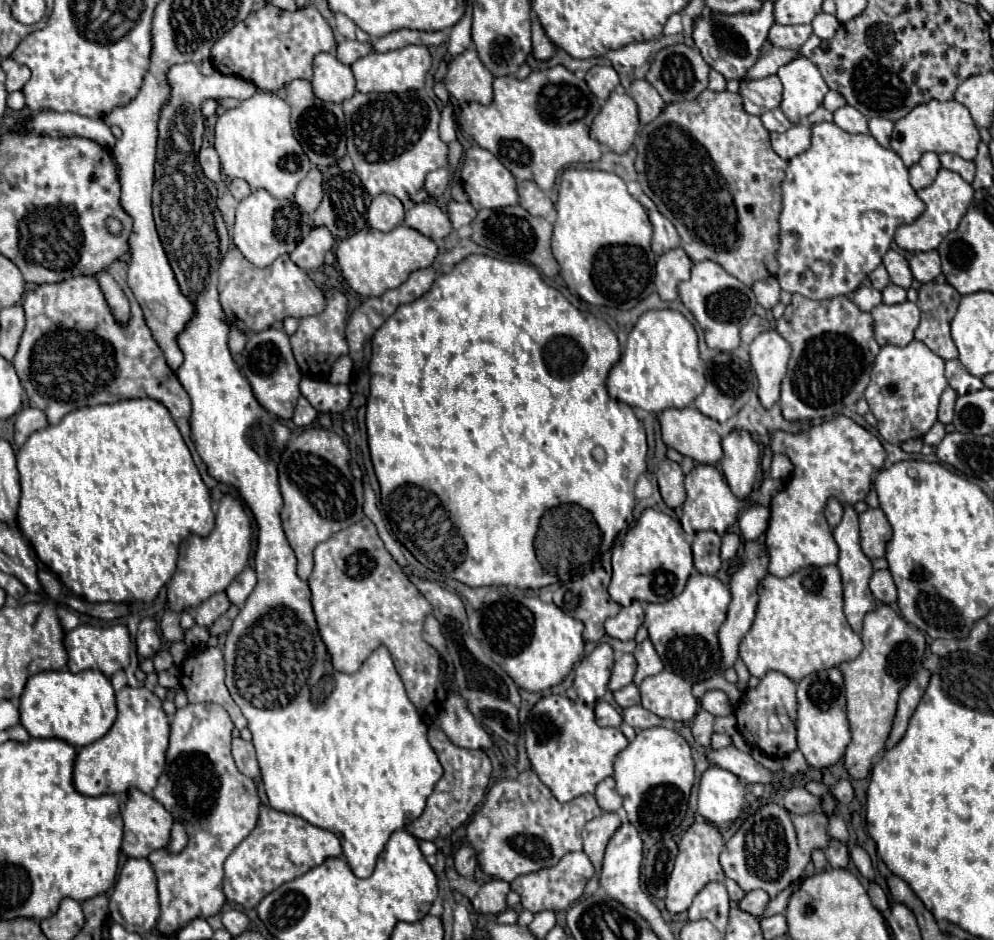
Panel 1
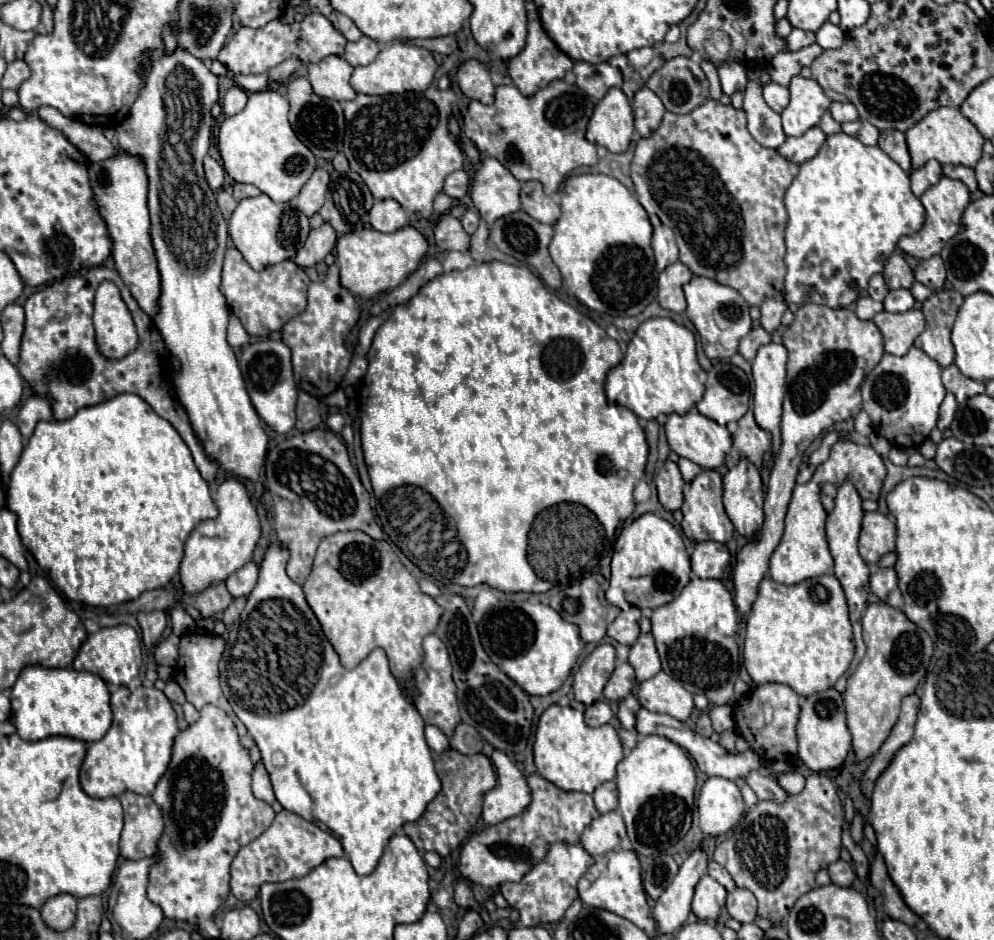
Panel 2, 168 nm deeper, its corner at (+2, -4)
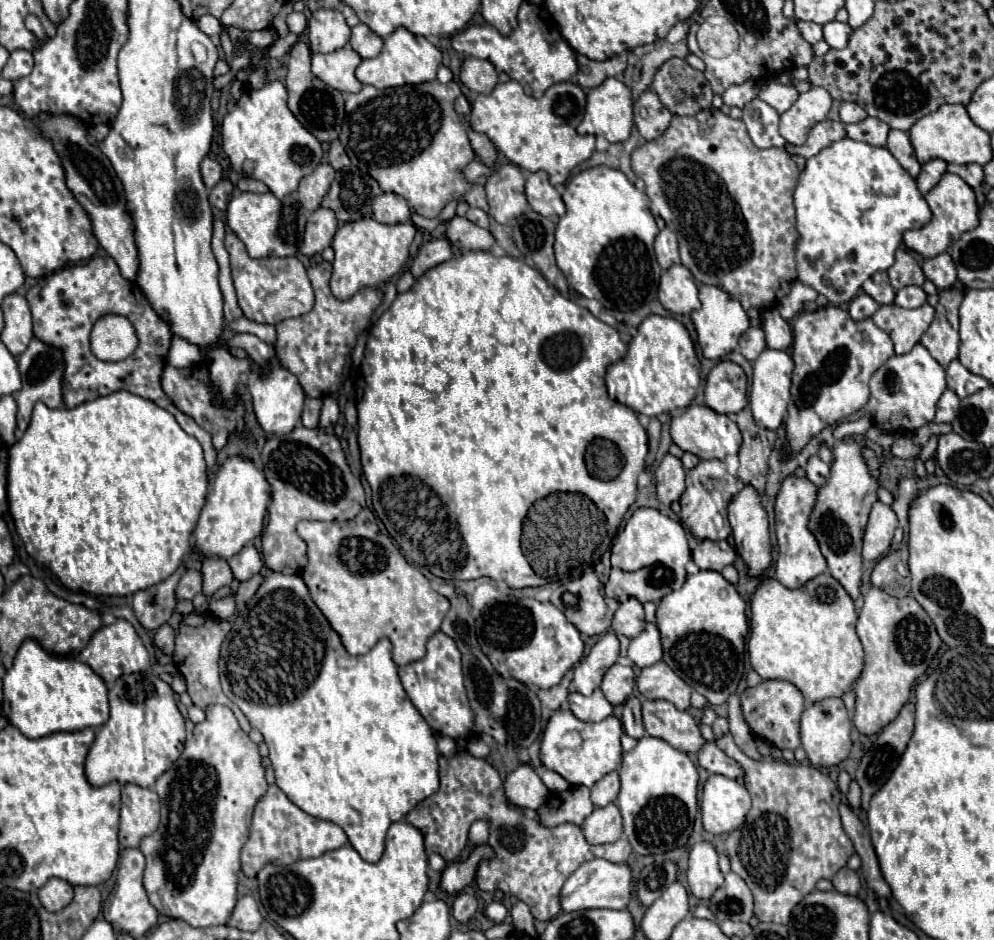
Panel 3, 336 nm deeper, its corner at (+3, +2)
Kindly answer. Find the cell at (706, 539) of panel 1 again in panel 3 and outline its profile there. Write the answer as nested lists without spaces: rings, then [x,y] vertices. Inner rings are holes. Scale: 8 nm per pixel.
[[[700,541],[692,551],[692,559],[700,569],[722,571],[726,565],[734,563],[736,551],[728,545],[728,541]]]

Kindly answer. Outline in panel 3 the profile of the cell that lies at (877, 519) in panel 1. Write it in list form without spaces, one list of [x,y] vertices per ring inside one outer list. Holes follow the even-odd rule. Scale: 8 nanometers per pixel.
[[[876,501],[870,511],[870,519],[864,531],[864,549],[862,549],[862,559],[864,561],[876,561],[890,549],[890,541],[894,537],[894,529],[898,527],[898,519],[894,511]]]

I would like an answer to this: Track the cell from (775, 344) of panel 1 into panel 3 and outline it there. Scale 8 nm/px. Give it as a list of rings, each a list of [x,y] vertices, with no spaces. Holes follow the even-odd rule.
[[[764,349],[760,357],[754,361],[754,375],[750,387],[750,408],[756,425],[764,429],[776,431],[782,425],[782,419],[787,416],[788,401],[790,401],[790,373],[792,373],[792,359],[788,351],[778,349]]]

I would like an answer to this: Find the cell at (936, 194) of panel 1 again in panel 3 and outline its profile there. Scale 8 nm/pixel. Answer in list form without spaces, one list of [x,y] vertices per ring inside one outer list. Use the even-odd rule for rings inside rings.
[[[952,173],[942,175],[938,185],[926,193],[926,201],[928,201],[928,207],[932,211],[930,223],[926,223],[920,229],[912,229],[912,231],[904,233],[904,245],[908,249],[920,253],[924,259],[944,253],[952,241],[956,241],[962,233],[972,231],[978,225],[976,195],[960,177],[956,177]]]

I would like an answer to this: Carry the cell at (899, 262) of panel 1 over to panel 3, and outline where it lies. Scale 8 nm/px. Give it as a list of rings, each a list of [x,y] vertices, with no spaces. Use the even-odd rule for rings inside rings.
[[[906,249],[896,251],[896,263],[888,269],[888,277],[896,291],[906,285],[922,285],[926,279],[920,265]]]

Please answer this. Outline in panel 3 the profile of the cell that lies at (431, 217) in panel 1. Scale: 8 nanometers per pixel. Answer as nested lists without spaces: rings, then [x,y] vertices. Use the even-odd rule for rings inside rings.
[[[458,215],[446,223],[446,239],[460,251],[488,251],[494,245],[488,229],[482,229],[466,217]]]

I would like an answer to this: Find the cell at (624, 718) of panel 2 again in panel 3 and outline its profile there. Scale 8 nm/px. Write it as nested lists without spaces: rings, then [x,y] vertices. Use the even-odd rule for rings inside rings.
[[[628,697],[628,701],[624,703],[622,725],[624,725],[624,731],[626,731],[630,737],[634,737],[634,739],[640,739],[640,737],[646,735],[644,725],[642,725],[640,699],[638,699],[638,697]]]

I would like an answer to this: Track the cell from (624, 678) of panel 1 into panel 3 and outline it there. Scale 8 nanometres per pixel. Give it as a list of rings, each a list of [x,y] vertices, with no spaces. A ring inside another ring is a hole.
[[[620,663],[612,665],[606,671],[600,689],[612,705],[622,705],[632,695],[632,689],[634,689],[634,671],[632,671],[632,667],[624,667]]]

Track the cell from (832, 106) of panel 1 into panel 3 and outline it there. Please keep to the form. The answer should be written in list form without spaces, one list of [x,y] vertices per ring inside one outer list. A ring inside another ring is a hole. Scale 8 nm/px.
[[[854,101],[840,103],[840,119],[842,119],[842,123],[858,123],[864,117],[866,117],[866,111],[860,105],[856,105]]]

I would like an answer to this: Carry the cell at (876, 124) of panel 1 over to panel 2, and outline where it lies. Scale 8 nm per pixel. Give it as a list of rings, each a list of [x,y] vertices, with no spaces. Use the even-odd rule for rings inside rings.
[[[881,131],[881,139],[879,139],[879,147],[893,159],[899,163],[899,167],[909,175],[911,173],[911,157],[907,151],[907,143],[905,143],[905,135],[901,131]]]

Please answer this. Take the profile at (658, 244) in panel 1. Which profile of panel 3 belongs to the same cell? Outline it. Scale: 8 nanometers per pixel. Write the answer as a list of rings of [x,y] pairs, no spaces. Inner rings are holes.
[[[664,227],[654,241],[654,251],[656,251],[656,259],[660,263],[662,269],[668,269],[674,263],[680,263],[680,255],[678,255],[678,241],[676,241],[676,233],[668,227]]]

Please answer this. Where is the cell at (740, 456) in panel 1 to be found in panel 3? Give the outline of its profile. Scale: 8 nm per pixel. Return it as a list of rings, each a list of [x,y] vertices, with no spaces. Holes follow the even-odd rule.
[[[744,485],[736,493],[736,497],[732,497],[732,501],[728,505],[728,521],[732,527],[736,549],[750,567],[748,573],[760,575],[762,571],[766,571],[770,567],[770,561],[772,561],[770,535],[768,535],[768,515],[760,503],[760,493],[756,493],[756,489],[752,489],[752,485]]]

